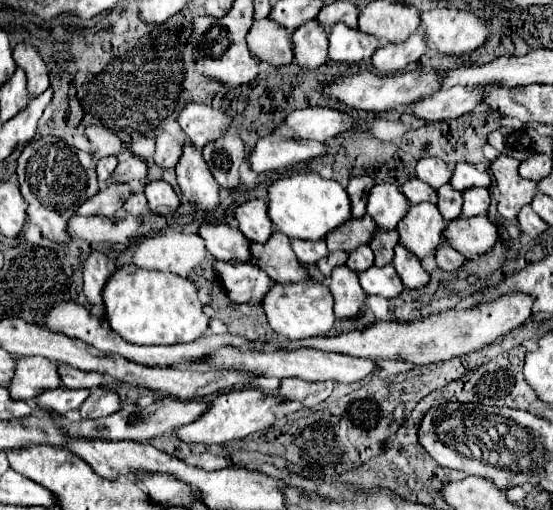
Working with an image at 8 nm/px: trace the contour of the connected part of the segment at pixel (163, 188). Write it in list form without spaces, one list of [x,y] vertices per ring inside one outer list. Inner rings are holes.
[[[151,181],[145,185],[145,195],[149,201],[149,209],[157,215],[169,217],[179,209],[179,197],[173,187],[165,181]]]

